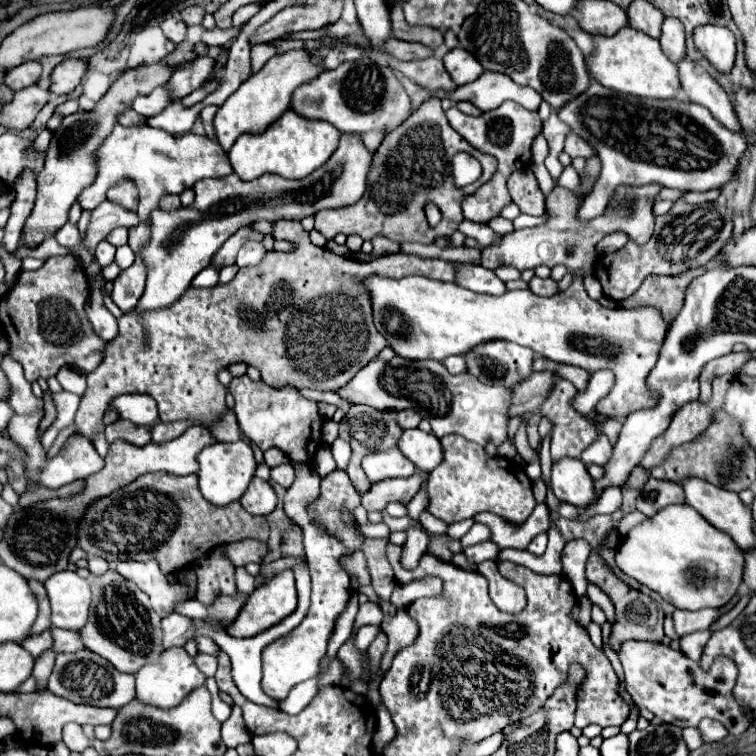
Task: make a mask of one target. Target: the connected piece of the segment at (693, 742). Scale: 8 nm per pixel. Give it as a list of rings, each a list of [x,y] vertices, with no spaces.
[[[696,727],[692,729],[684,729],[684,741],[688,745],[688,751],[694,751],[702,745],[702,739],[700,739],[700,731]]]

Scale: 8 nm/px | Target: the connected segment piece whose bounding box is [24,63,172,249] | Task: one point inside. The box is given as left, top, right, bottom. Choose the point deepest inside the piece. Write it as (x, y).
(68, 168)

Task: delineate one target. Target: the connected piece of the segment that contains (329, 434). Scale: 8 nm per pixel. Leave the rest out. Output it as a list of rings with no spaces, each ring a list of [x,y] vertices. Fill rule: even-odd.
[[[326,419],[322,426],[322,441],[330,445],[336,437],[338,437],[338,423],[332,419]]]

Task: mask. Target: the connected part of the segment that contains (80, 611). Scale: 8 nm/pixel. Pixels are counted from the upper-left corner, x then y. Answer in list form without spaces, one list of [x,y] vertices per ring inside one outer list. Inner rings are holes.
[[[74,571],[54,573],[44,581],[50,607],[52,627],[78,631],[84,627],[90,607],[90,583]]]

